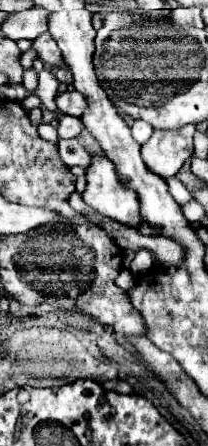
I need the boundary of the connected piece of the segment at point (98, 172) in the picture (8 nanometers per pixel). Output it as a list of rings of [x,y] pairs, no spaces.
[[[93,158],[85,176],[87,188],[83,192],[83,200],[93,210],[133,228],[143,224],[139,216],[139,196],[119,184],[119,176],[115,176],[115,166],[109,158]]]

